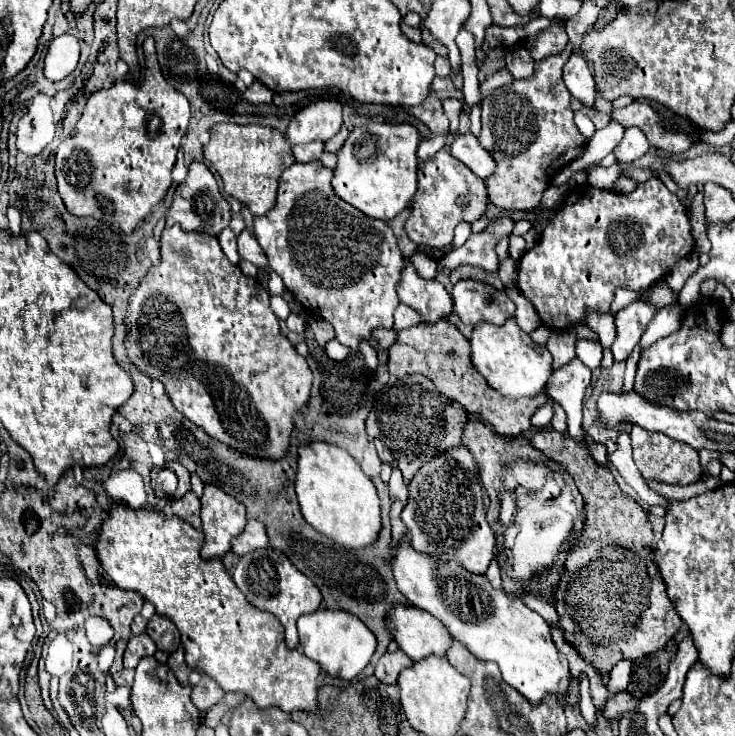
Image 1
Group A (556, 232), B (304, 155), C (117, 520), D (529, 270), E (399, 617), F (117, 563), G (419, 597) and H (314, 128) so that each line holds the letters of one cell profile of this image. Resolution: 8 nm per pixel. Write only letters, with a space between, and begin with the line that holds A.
A D
B
C F
E
G
H

